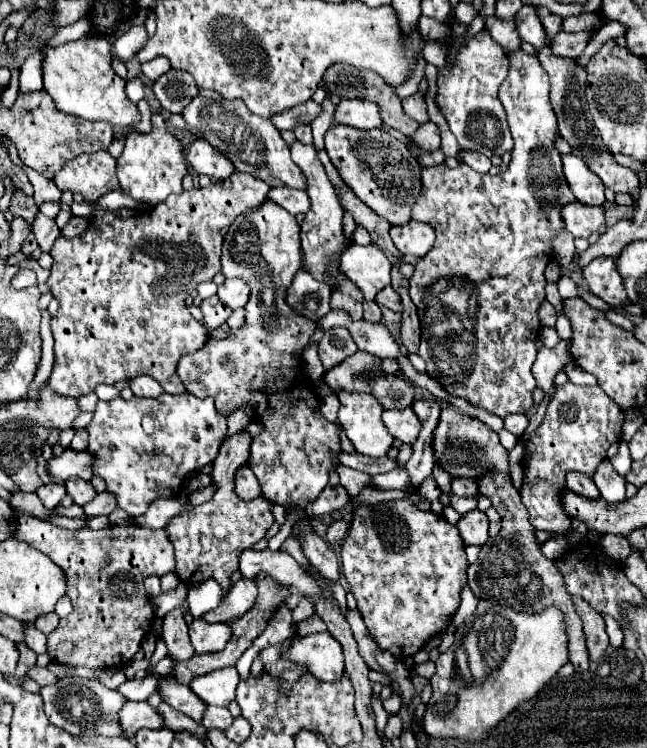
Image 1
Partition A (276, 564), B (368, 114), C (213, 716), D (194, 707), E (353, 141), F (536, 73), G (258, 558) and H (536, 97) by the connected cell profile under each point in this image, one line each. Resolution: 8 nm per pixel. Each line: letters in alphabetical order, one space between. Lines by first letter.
A G
B
C
D
E
F H

